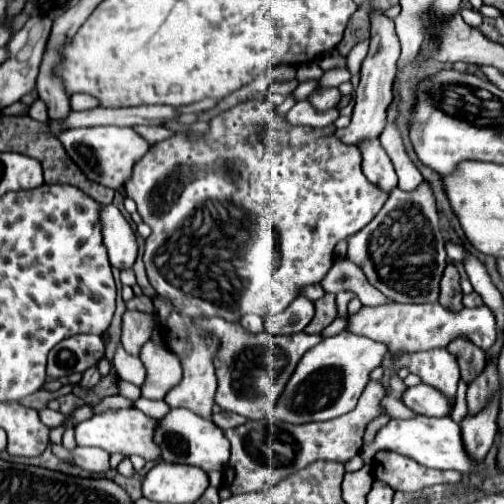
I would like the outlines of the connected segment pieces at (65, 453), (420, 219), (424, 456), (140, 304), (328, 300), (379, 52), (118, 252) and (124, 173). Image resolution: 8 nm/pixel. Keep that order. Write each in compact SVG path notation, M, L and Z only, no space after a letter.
M53 446L53 454L61 460L75 462L79 468L83 468L91 474L99 474L99 472L105 474L109 470L109 454L105 450L99 450L99 448L73 448L73 450L67 450L63 446Z
M427 180L419 190L391 190L381 212L357 234L347 238L347 258L357 264L371 286L393 302L431 304L439 300L439 282L447 266L445 234L439 224L439 212L433 188Z
M415 416L413 420L391 420L387 426L383 426L377 432L375 440L369 446L361 448L361 458L365 460L365 464L369 464L379 450L393 450L403 456L415 458L419 464L423 464L427 468L457 470L463 476L481 472L481 466L483 466L483 462L475 462L475 458L471 458L471 454L467 454L467 450L463 446L461 428L451 416L443 416L443 418Z
M135 296L129 302L125 302L129 310L139 310L139 312L149 312L153 310L153 300L147 296Z
M325 294L315 302L315 318L311 324L305 328L307 334L321 334L323 328L327 328L333 320L337 318L337 308L335 308L335 298L333 294Z
M381 8L371 10L371 40L369 40L369 52L367 58L361 64L361 82L355 90L355 108L351 116L351 124L343 130L337 130L335 136L345 144L359 144L365 138L377 138L385 126L385 110L391 102L391 86L395 78L395 64L401 54L399 40L395 34L393 20L385 14Z
M101 204L99 210L103 244L109 254L109 262L115 268L131 268L137 258L137 238L129 222L113 204Z
M119 126L71 128L71 130L57 134L57 138L61 140L69 158L73 158L73 162L81 168L81 172L89 180L99 182L103 186L109 186L113 190L127 182L135 160L139 160L149 148L149 144L133 128L119 128Z

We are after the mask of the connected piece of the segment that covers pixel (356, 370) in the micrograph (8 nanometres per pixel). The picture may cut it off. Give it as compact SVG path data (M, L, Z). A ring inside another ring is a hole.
M339 332L337 336L321 340L299 360L295 372L285 384L277 404L271 408L269 416L289 424L325 422L347 414L355 408L365 384L369 382L371 370L381 366L387 346L353 332Z

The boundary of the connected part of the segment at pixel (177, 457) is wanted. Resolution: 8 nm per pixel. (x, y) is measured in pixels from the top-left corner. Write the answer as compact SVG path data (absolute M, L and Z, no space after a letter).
M171 408L159 422L153 434L155 444L161 448L161 460L199 466L201 470L223 470L229 460L229 442L211 420L197 416L187 408Z

